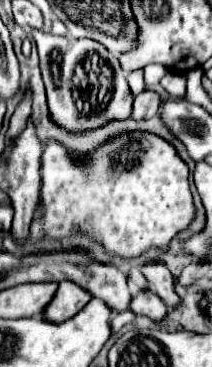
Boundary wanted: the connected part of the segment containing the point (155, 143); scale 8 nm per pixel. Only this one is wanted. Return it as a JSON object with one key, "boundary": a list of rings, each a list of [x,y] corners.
{"boundary":[[[131,131],[109,137],[103,145],[87,153],[87,159],[75,159],[75,155],[55,139],[45,143],[41,155],[41,206],[43,213],[34,218],[30,226],[32,241],[42,236],[63,239],[79,229],[95,237],[103,249],[121,259],[133,259],[147,253],[151,247],[169,249],[171,239],[187,229],[195,219],[193,195],[189,189],[189,167],[179,157],[177,149],[163,137],[147,131]]]}

